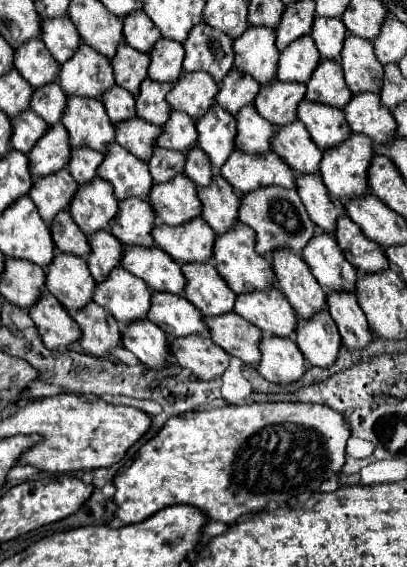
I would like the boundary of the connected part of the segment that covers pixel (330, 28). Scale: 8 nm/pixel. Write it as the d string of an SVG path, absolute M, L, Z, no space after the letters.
M315 17L311 37L315 41L315 47L319 49L323 59L335 59L341 57L341 47L347 31L341 19L335 17Z

